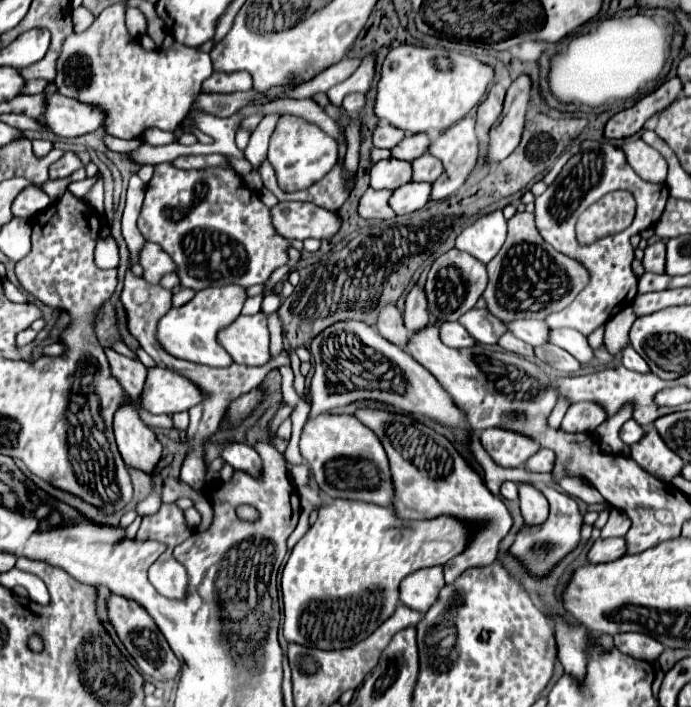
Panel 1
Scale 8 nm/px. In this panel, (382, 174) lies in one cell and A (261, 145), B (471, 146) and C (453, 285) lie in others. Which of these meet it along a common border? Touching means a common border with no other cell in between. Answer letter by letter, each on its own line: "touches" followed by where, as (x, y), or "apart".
A: apart
B: apart
C: apart

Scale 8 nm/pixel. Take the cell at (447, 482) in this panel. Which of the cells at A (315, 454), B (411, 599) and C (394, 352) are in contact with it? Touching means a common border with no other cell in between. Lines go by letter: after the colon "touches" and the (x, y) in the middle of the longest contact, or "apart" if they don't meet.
A: touches (385, 452)
B: touches (443, 575)
C: touches (406, 413)

